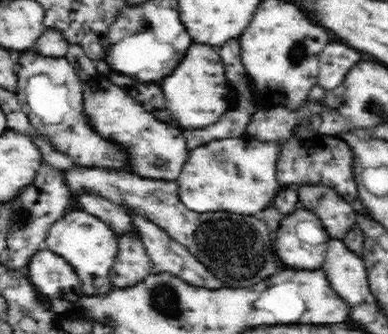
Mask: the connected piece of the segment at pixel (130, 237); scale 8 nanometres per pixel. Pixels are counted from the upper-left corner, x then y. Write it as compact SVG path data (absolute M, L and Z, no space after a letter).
M124 231L119 235L121 253L110 271L117 288L126 288L140 283L152 271L152 260L142 242L134 231Z

